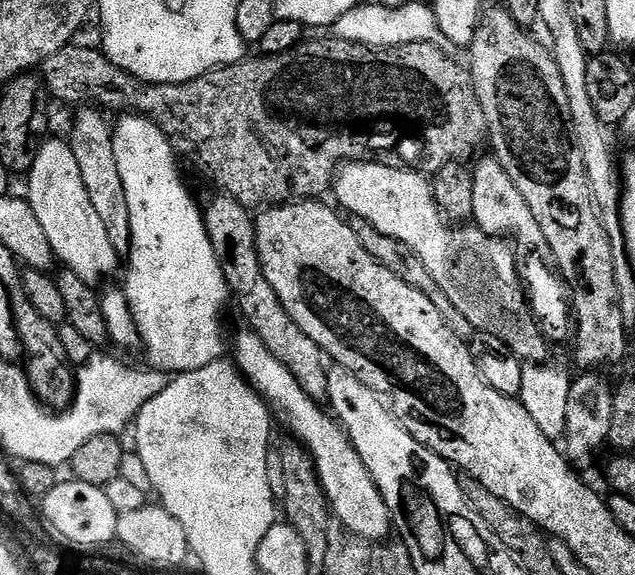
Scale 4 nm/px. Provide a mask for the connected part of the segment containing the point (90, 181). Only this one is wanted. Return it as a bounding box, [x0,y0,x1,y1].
[71,106,133,250]

